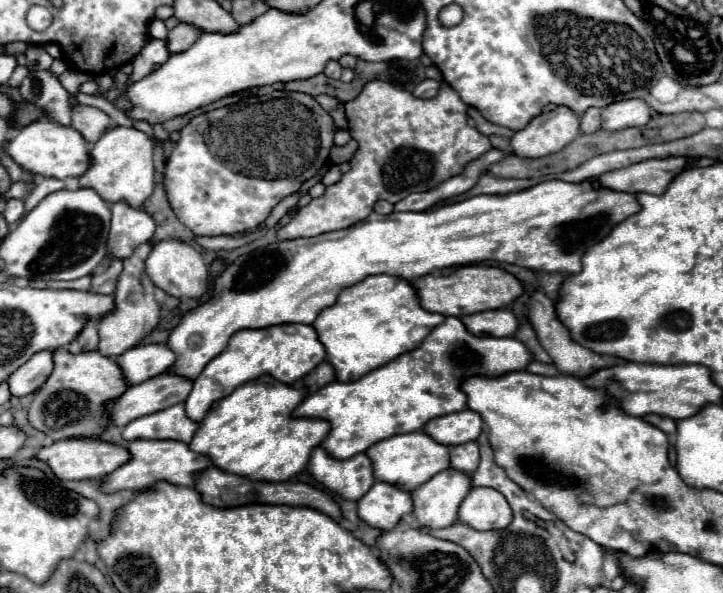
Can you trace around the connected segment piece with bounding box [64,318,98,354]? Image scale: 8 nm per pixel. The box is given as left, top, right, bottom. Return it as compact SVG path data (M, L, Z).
M90 318L86 324L84 324L84 328L82 328L82 332L64 348L64 350L68 350L68 352L88 352L88 350L96 350L98 348L98 336L96 336L96 320L94 318Z

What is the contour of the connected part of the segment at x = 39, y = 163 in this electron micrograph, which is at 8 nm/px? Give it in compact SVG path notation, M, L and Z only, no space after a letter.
M48 118L34 120L32 124L24 126L18 130L18 134L6 142L4 152L24 170L36 176L46 176L46 178L70 178L70 176L82 176L88 170L88 144L76 132L74 128L52 124Z

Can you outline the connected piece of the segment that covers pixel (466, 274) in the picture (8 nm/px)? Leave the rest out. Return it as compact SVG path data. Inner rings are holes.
M462 266L462 268L456 268L448 276L428 274L428 276L418 278L416 282L412 282L412 286L414 286L420 306L424 310L438 312L442 316L456 316L456 318L484 312L484 310L502 308L524 292L522 284L512 274L508 274L500 268L492 268L492 266Z

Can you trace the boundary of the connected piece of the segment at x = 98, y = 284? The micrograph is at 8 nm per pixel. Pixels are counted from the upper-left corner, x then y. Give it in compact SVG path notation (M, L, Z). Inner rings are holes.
M112 260L112 264L102 274L92 276L90 292L110 296L114 292L114 286L116 286L116 280L118 280L120 272L122 272L122 260Z

